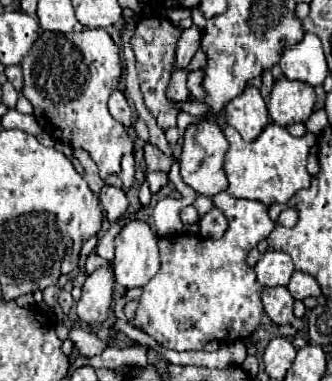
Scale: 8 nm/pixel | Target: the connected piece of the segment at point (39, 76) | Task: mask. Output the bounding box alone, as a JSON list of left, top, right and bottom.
[21,29,133,179]

